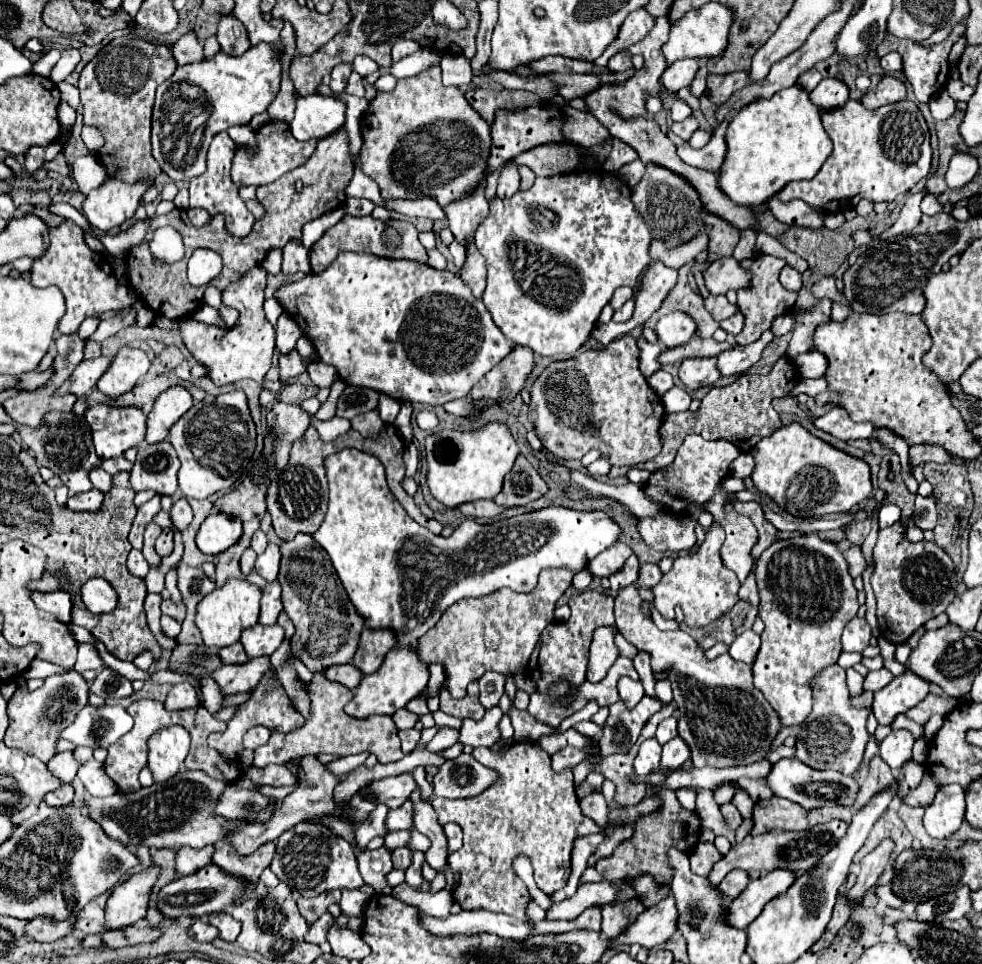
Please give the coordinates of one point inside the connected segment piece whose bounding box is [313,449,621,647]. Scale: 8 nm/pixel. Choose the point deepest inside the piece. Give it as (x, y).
(399, 576)

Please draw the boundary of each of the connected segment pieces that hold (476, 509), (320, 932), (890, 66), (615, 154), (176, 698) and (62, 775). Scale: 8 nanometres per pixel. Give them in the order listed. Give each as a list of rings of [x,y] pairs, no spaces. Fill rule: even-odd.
[[[487,499],[487,501],[473,501],[473,503],[467,503],[467,505],[461,505],[459,509],[461,509],[463,515],[473,517],[473,519],[479,519],[479,517],[495,517],[495,515],[499,515],[503,511],[491,499]]]
[[[331,913],[321,915],[321,917],[311,925],[309,933],[305,935],[305,941],[307,941],[307,943],[315,943],[315,945],[325,943],[325,941],[327,941],[327,939],[325,939],[325,935],[327,935],[329,927],[333,927],[333,923],[335,923],[335,917],[333,917]]]
[[[889,53],[881,59],[881,69],[891,73],[891,71],[901,71],[901,57],[899,53]]]
[[[613,138],[612,150],[602,164],[602,171],[615,174],[623,165],[627,165],[627,163],[631,163],[635,159],[637,159],[637,153],[629,145],[623,145],[623,141]]]
[[[179,683],[173,685],[167,693],[167,699],[163,701],[165,709],[169,711],[177,711],[177,709],[187,709],[187,707],[197,707],[199,705],[199,697],[195,693],[195,689],[189,683]]]
[[[73,751],[57,753],[57,755],[47,763],[49,771],[51,771],[55,777],[59,777],[63,783],[69,783],[69,785],[73,783],[73,779],[75,779],[75,775],[77,775],[77,771],[79,771],[81,765],[83,765],[83,763],[75,759]]]

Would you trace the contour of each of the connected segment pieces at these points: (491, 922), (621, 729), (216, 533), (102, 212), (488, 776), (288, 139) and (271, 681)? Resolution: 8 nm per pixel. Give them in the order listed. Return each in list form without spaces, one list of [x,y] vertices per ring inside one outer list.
[[[487,909],[462,910],[457,915],[449,915],[445,919],[431,917],[419,911],[419,923],[437,937],[455,937],[455,935],[475,935],[475,933],[491,933],[501,939],[523,941],[529,937],[531,923],[519,923],[513,917],[499,915]]]
[[[643,697],[643,701],[639,701],[639,705],[631,711],[627,711],[621,701],[609,705],[609,717],[603,725],[603,737],[599,739],[599,755],[607,757],[615,753],[629,753],[643,725],[659,709],[661,703],[653,697]]]
[[[211,513],[199,527],[195,543],[201,553],[219,555],[227,551],[241,537],[241,525],[225,513]]]
[[[107,179],[87,195],[81,211],[91,227],[107,233],[135,215],[141,195],[149,185],[153,181],[137,181],[131,185],[119,179]]]
[[[461,753],[459,757],[445,761],[439,767],[439,775],[433,779],[433,793],[435,797],[447,799],[475,797],[487,789],[491,781],[495,781],[491,769],[479,765],[471,755]]]
[[[271,121],[267,125],[263,125],[259,131],[257,131],[257,153],[251,155],[243,149],[237,151],[237,157],[233,159],[233,181],[235,185],[239,187],[245,187],[245,185],[267,185],[267,183],[273,183],[275,179],[279,179],[283,173],[287,171],[293,171],[295,167],[303,165],[303,161],[307,161],[307,157],[311,157],[311,153],[315,151],[317,147],[317,141],[307,141],[307,143],[301,143],[301,141],[295,141],[295,137],[291,137],[291,131],[289,131],[289,125],[287,123],[281,123],[281,121]]]
[[[267,671],[257,685],[259,685],[259,695],[253,693],[245,703],[239,705],[239,709],[235,711],[235,715],[227,721],[227,729],[225,729],[223,733],[213,733],[213,735],[209,737],[209,745],[211,745],[213,749],[217,749],[219,753],[231,757],[231,759],[239,759],[239,757],[241,757],[241,751],[243,751],[243,745],[241,745],[243,735],[245,735],[251,727],[255,727],[255,725],[263,725],[263,727],[267,727],[271,733],[273,733],[273,731],[291,733],[291,731],[295,731],[295,729],[303,727],[303,723],[305,723],[303,715],[297,713],[295,709],[291,709],[291,705],[287,705],[285,689],[279,685],[279,681],[277,681],[277,677],[275,677],[273,671]]]

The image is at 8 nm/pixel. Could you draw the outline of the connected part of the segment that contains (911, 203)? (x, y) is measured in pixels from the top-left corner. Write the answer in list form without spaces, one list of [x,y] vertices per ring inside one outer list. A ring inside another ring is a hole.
[[[921,189],[919,193],[913,193],[911,197],[907,197],[907,201],[905,201],[905,205],[901,207],[901,213],[899,213],[899,219],[885,231],[885,233],[881,233],[881,235],[877,235],[879,239],[893,239],[895,235],[899,235],[899,233],[905,233],[907,229],[913,229],[917,223],[919,223],[919,219],[921,219],[921,209],[919,209],[919,205],[921,205],[921,199],[927,195],[929,191],[927,189]]]

